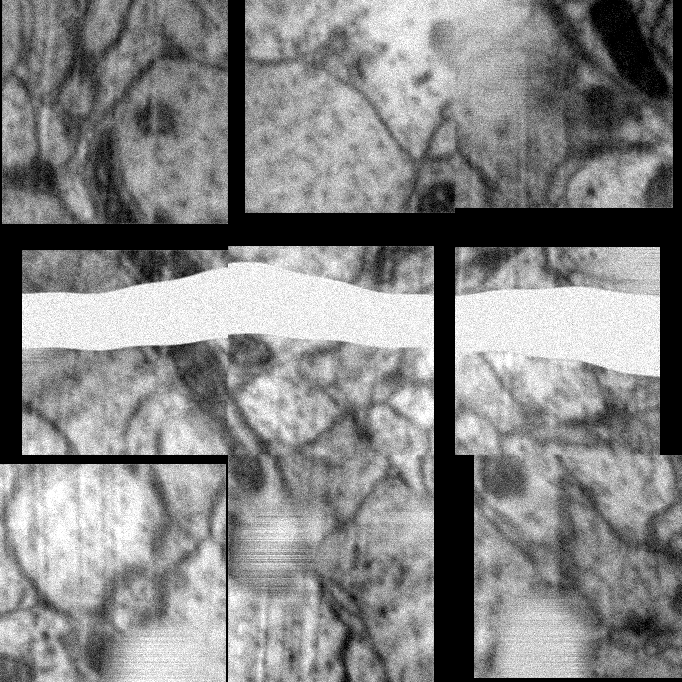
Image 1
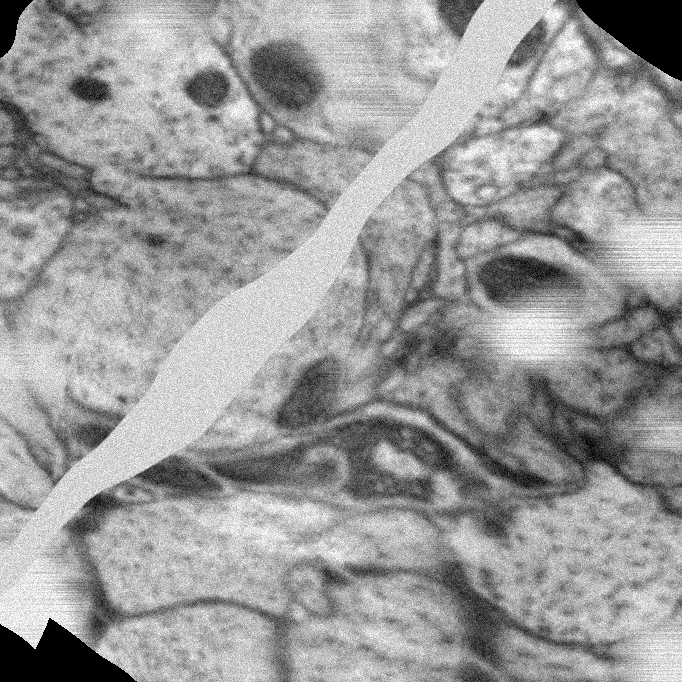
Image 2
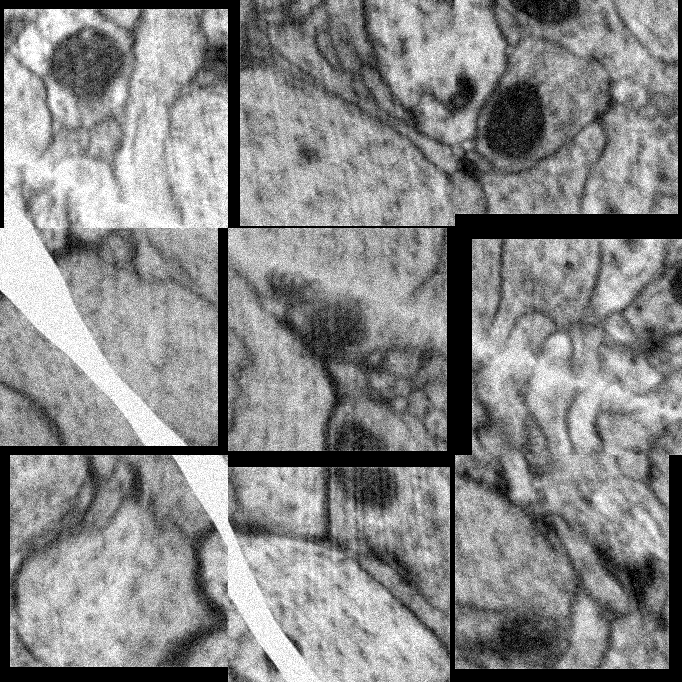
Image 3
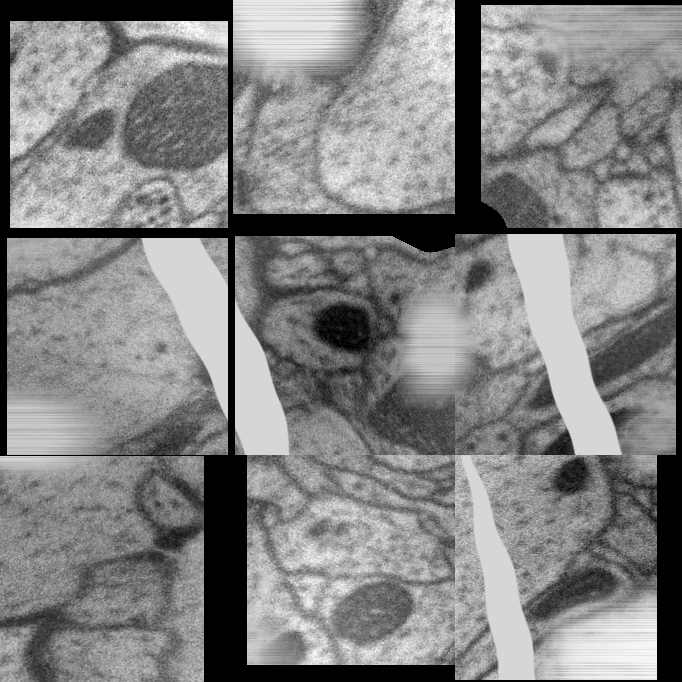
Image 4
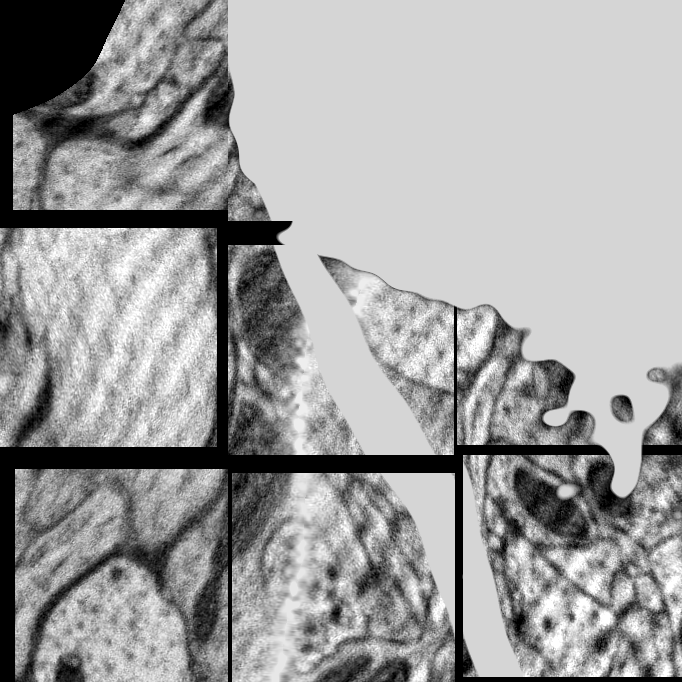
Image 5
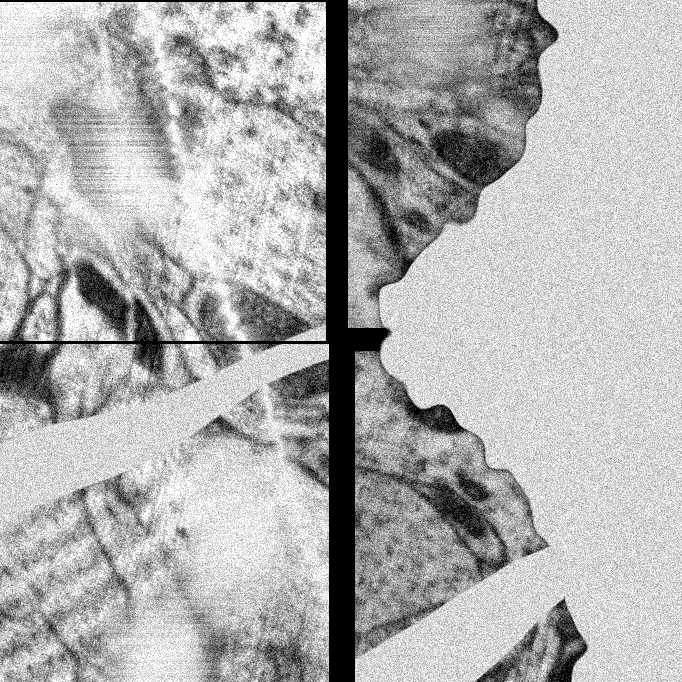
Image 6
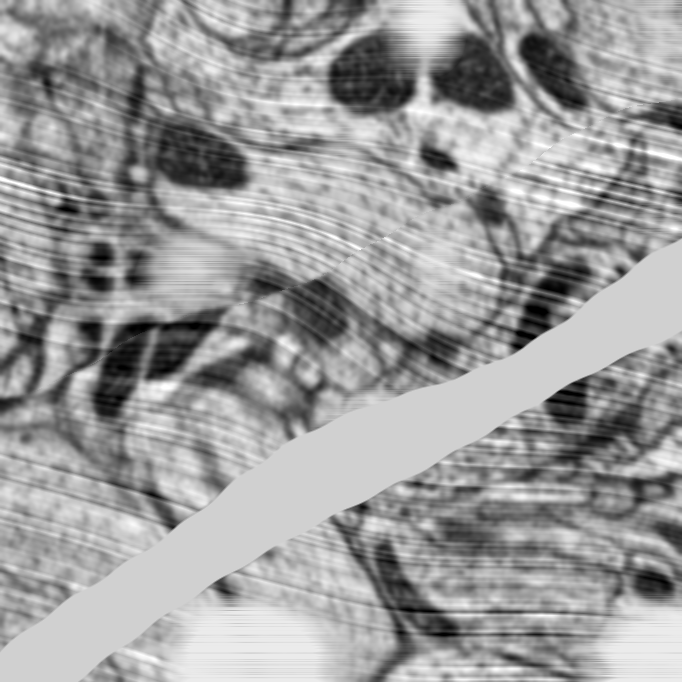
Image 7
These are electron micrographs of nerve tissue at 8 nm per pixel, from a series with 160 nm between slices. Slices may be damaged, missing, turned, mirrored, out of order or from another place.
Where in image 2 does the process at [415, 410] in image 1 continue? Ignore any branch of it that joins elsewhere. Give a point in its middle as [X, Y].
[479, 236]

